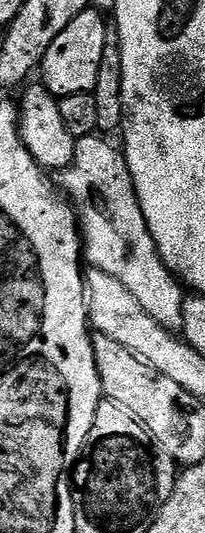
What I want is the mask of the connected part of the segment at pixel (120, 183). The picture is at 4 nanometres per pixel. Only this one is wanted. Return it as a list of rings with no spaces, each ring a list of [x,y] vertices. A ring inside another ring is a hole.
[[[103,135],[80,137],[75,143],[73,163],[58,174],[57,185],[69,198],[79,219],[79,227],[83,234],[83,252],[90,268],[105,271],[105,275],[113,275],[141,303],[145,315],[149,319],[157,319],[161,327],[172,331],[182,330],[181,307],[185,296],[184,286],[179,278],[167,269],[167,264],[157,251],[157,243],[153,243],[153,235],[145,223],[145,215],[141,211],[141,203],[137,199],[137,191],[133,179],[129,175],[127,159],[118,148],[115,149]]]

